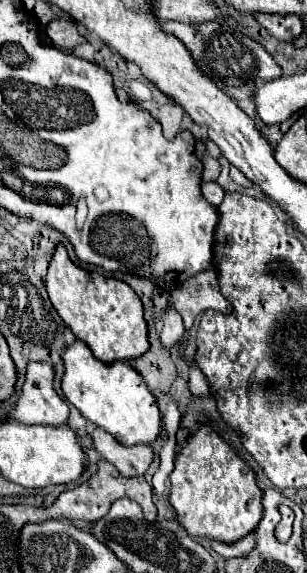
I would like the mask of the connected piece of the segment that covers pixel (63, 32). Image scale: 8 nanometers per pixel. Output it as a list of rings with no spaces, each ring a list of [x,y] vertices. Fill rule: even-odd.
[[[53,20],[47,24],[45,34],[49,36],[49,40],[63,50],[71,50],[73,46],[77,46],[79,42],[85,42],[83,36],[79,36],[77,26],[71,20]]]

